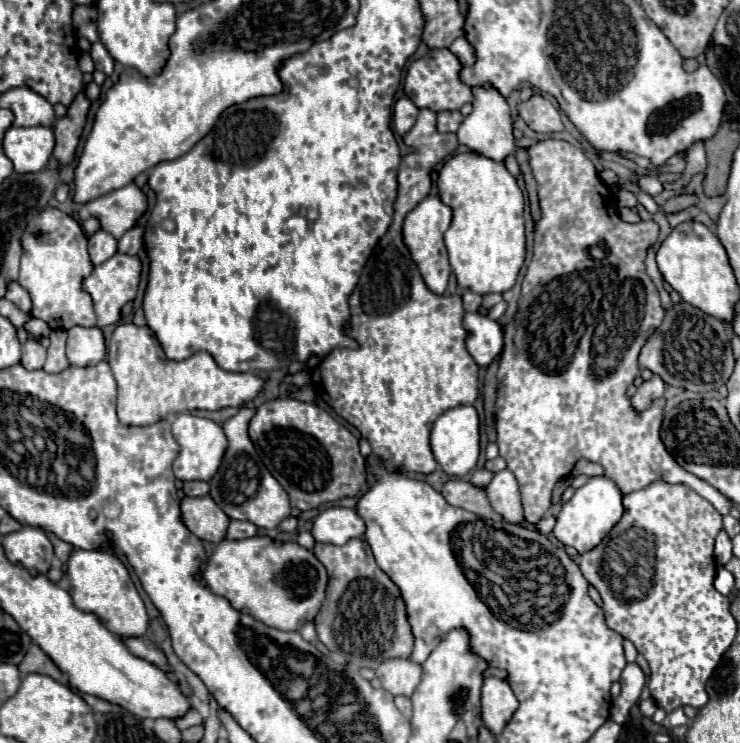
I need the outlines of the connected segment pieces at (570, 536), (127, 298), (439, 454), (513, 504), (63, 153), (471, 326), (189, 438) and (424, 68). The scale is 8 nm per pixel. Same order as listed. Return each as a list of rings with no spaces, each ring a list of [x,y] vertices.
[[[605,474],[591,476],[589,482],[581,488],[577,488],[573,498],[567,504],[563,504],[563,508],[557,516],[553,534],[565,546],[575,546],[579,552],[587,552],[587,550],[595,548],[609,534],[609,530],[621,520],[621,516],[623,516],[621,500],[623,500],[623,494],[611,478],[607,478]]]
[[[117,252],[115,256],[111,256],[103,264],[95,266],[93,272],[83,280],[83,288],[91,294],[93,304],[95,304],[97,328],[117,324],[121,320],[121,308],[137,296],[137,288],[139,288],[139,280],[141,280],[141,268],[143,268],[143,264],[141,264],[139,256],[129,256],[129,254]]]
[[[471,404],[451,408],[443,412],[431,430],[431,450],[439,462],[439,466],[451,476],[469,474],[479,458],[479,416]]]
[[[501,470],[493,476],[491,484],[485,488],[491,508],[501,514],[507,522],[517,524],[523,520],[521,496],[517,488],[517,478],[509,470]]]
[[[81,92],[73,104],[67,110],[67,116],[57,120],[53,132],[55,132],[55,150],[53,156],[57,158],[59,164],[71,164],[75,158],[75,150],[79,146],[79,136],[83,132],[85,120],[87,120],[87,112],[91,108],[91,102],[87,100],[87,96]]]
[[[467,312],[465,318],[463,318],[463,324],[465,324],[465,330],[469,332],[467,342],[465,342],[469,354],[473,356],[473,360],[475,360],[479,366],[485,366],[485,368],[487,368],[487,366],[501,354],[501,350],[503,350],[503,328],[501,328],[495,320],[487,318],[485,314],[479,314],[479,312],[475,312],[475,314]]]
[[[183,412],[183,414],[175,416],[171,430],[173,430],[177,444],[181,446],[179,456],[173,462],[173,474],[183,482],[185,480],[205,480],[205,482],[209,482],[213,478],[213,474],[217,472],[217,468],[223,460],[225,448],[227,448],[227,436],[225,436],[223,428],[209,418],[201,418],[201,416],[193,416],[189,412]]]
[[[435,48],[427,56],[413,60],[407,76],[405,76],[405,94],[417,104],[417,108],[429,108],[433,112],[443,112],[443,110],[459,110],[463,104],[473,102],[471,88],[461,82],[459,72],[461,72],[459,58],[449,50],[449,48]]]

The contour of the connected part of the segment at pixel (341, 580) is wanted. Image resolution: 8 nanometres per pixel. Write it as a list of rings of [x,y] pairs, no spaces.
[[[353,538],[343,546],[315,544],[315,556],[329,572],[327,598],[315,616],[319,640],[333,652],[345,652],[349,666],[375,670],[389,658],[409,658],[413,652],[413,632],[407,620],[405,602],[397,584],[377,566],[371,546]]]

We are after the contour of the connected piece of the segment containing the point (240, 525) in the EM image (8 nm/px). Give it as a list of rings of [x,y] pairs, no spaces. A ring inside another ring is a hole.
[[[231,520],[227,538],[229,540],[241,540],[241,538],[251,538],[257,534],[257,526],[251,522],[241,522],[241,520]]]

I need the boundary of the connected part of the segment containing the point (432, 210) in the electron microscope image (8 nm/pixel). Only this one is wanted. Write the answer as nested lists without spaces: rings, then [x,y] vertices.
[[[427,196],[421,204],[417,204],[417,208],[413,212],[409,212],[409,216],[405,218],[405,224],[403,224],[405,244],[409,244],[409,250],[413,252],[413,260],[417,260],[417,266],[421,268],[421,276],[423,276],[425,284],[429,286],[431,292],[437,292],[437,294],[445,292],[447,280],[451,274],[447,248],[443,242],[443,234],[451,226],[451,218],[453,218],[451,208],[447,204],[443,204],[439,200],[439,196]]]

